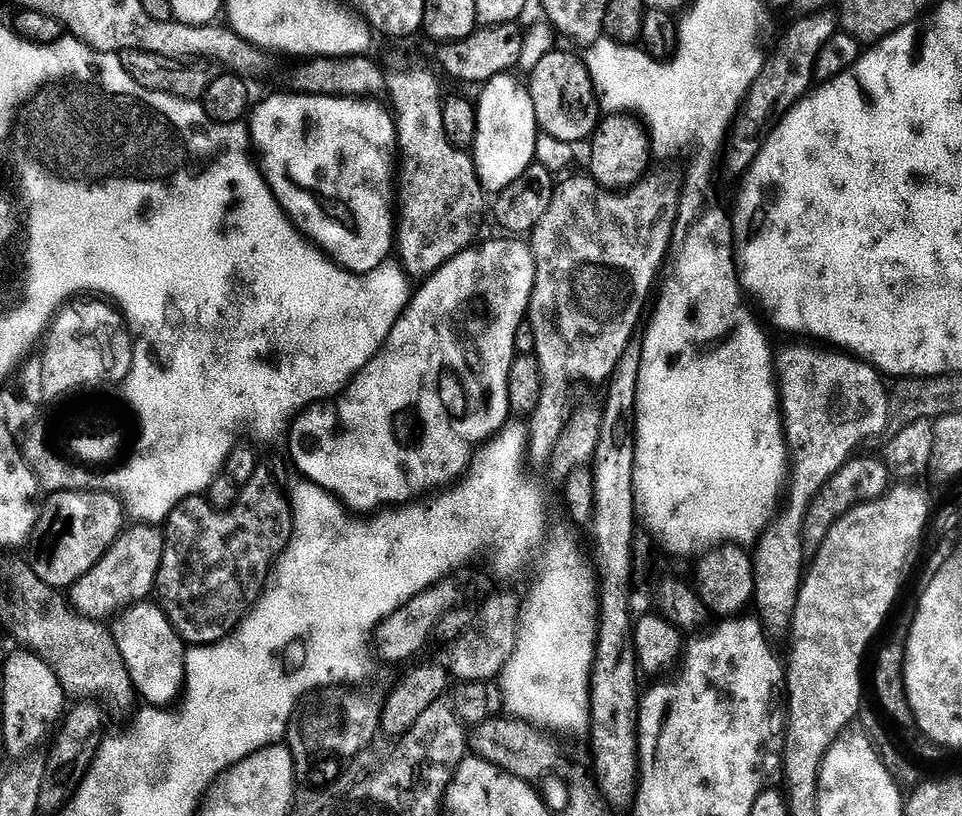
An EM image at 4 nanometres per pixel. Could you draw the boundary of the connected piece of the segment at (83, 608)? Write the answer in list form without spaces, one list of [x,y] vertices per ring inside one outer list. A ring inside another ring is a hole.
[[[160,526],[150,530],[148,534],[152,534],[150,540],[117,538],[105,552],[103,559],[67,589],[69,607],[83,618],[104,622],[120,610],[119,606],[145,601],[156,582],[160,568],[163,567],[167,540],[165,529]]]

